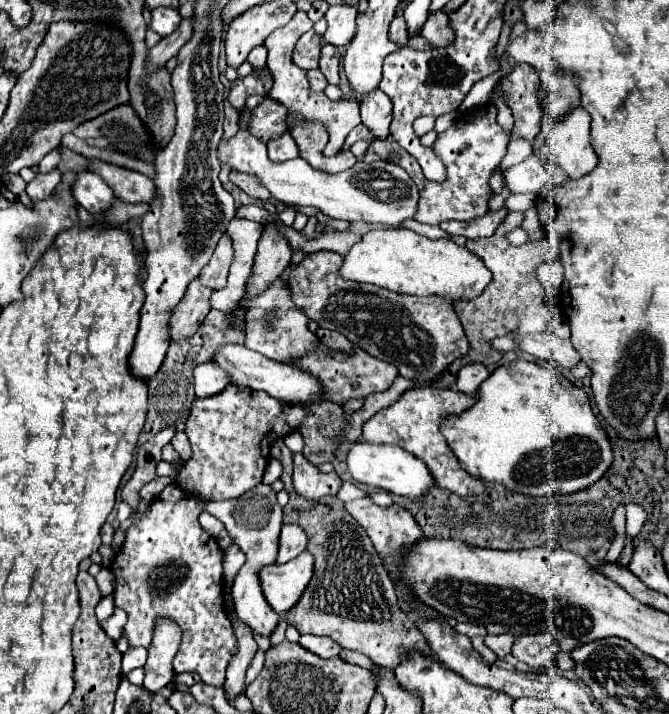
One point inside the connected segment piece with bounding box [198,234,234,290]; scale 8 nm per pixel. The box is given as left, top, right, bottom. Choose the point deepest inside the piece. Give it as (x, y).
(215, 275)

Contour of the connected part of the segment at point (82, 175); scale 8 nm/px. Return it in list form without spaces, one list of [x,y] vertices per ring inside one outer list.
[[[78,172],[76,182],[72,184],[72,196],[80,206],[84,206],[90,214],[100,214],[112,206],[112,190],[92,172]]]

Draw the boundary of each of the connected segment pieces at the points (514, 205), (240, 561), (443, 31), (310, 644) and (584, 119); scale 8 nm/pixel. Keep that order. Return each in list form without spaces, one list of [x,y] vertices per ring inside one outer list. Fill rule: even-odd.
[[[510,194],[508,198],[506,198],[506,202],[504,202],[504,206],[506,206],[506,210],[528,210],[528,208],[532,208],[534,206],[534,202],[536,202],[536,194]]]
[[[232,544],[230,548],[224,550],[224,576],[228,582],[232,582],[236,578],[238,570],[240,570],[240,566],[244,566],[244,562],[246,562],[246,556],[236,544]]]
[[[430,12],[426,24],[422,26],[422,36],[430,44],[448,44],[452,40],[452,32],[448,32],[448,16],[440,12]]]
[[[302,634],[298,640],[304,648],[310,652],[316,652],[320,658],[332,658],[340,652],[340,644],[336,644],[328,636],[314,636],[314,634]]]
[[[572,106],[568,112],[546,130],[550,158],[558,162],[568,178],[580,178],[592,172],[598,156],[590,144],[590,116],[582,106]]]

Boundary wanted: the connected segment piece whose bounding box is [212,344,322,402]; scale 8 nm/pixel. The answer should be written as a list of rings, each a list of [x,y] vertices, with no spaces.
[[[224,344],[216,350],[216,354],[212,356],[212,362],[218,364],[232,380],[232,384],[236,386],[246,386],[252,390],[264,390],[270,396],[276,396],[280,400],[292,400],[292,402],[302,402],[302,400],[314,400],[322,390],[318,386],[318,382],[314,380],[314,376],[296,370],[288,364],[276,362],[272,358],[266,358],[250,348],[246,348],[244,344]]]

